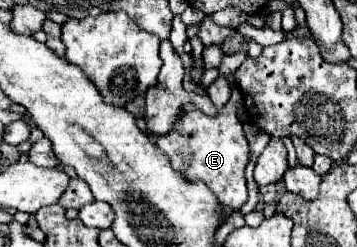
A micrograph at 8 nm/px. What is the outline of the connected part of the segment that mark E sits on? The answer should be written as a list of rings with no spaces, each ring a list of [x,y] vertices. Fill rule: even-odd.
[[[232,91],[230,101],[214,117],[204,115],[196,109],[182,111],[182,117],[176,119],[174,127],[166,135],[156,139],[156,147],[160,147],[170,157],[176,171],[180,171],[188,181],[208,183],[208,189],[216,195],[216,199],[230,209],[240,209],[248,199],[244,169],[248,165],[250,153],[242,123],[236,117],[240,103],[240,91]]]

